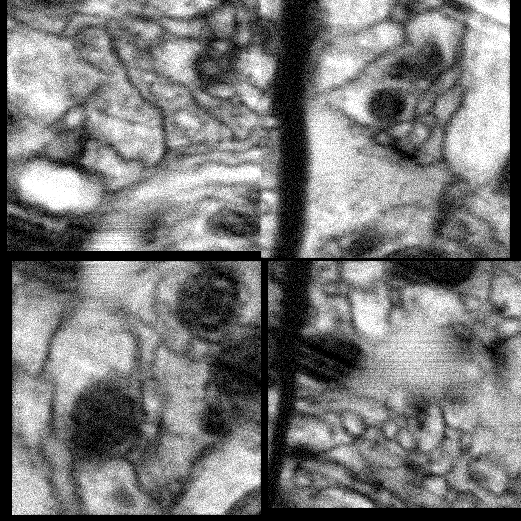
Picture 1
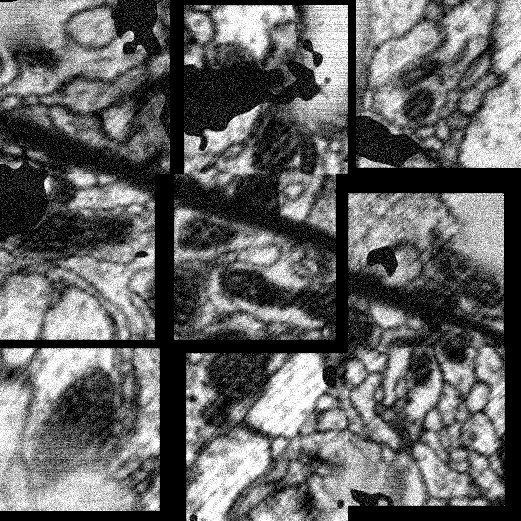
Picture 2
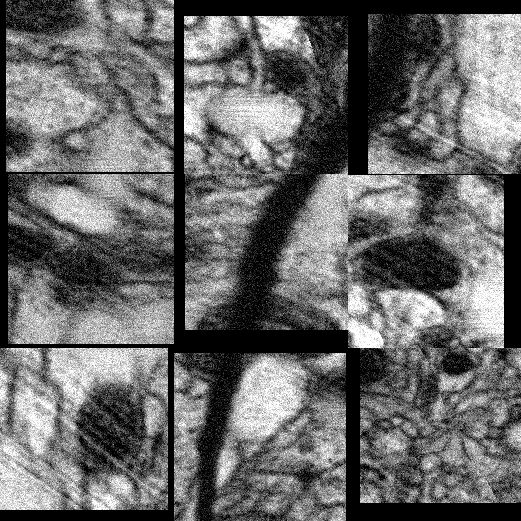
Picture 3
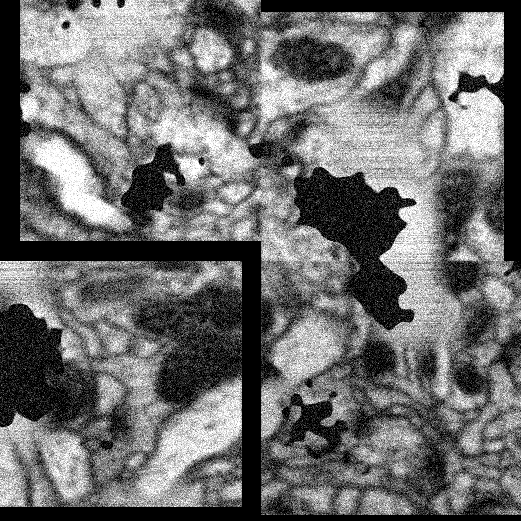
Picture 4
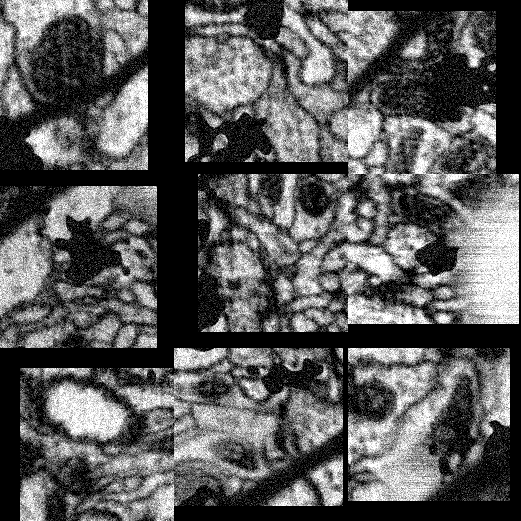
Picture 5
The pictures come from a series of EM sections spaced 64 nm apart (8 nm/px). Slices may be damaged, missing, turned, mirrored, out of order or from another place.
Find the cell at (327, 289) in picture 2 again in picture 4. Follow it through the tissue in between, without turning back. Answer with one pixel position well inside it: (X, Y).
(385, 362)

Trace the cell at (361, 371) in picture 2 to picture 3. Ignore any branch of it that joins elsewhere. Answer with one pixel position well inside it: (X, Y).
(366, 418)

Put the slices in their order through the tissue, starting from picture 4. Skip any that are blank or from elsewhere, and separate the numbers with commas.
4, 5, 3, 1, 2

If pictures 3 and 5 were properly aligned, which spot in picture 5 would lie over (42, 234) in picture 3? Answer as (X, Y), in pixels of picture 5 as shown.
(35, 442)

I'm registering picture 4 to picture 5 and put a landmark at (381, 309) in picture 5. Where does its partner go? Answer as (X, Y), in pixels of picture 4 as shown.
(189, 124)

